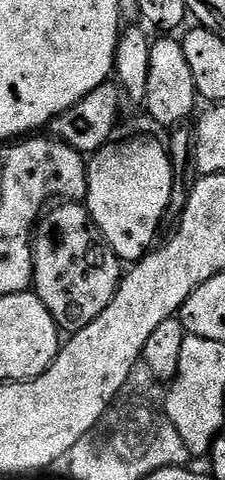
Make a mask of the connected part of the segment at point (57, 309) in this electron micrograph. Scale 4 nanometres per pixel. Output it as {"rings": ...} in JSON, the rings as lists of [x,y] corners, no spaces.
{"rings":[[[76,202],[54,205],[37,223],[33,236],[32,289],[43,300],[47,312],[51,312],[58,330],[71,335],[87,328],[111,304],[122,277],[121,259],[105,243],[84,205]]]}

